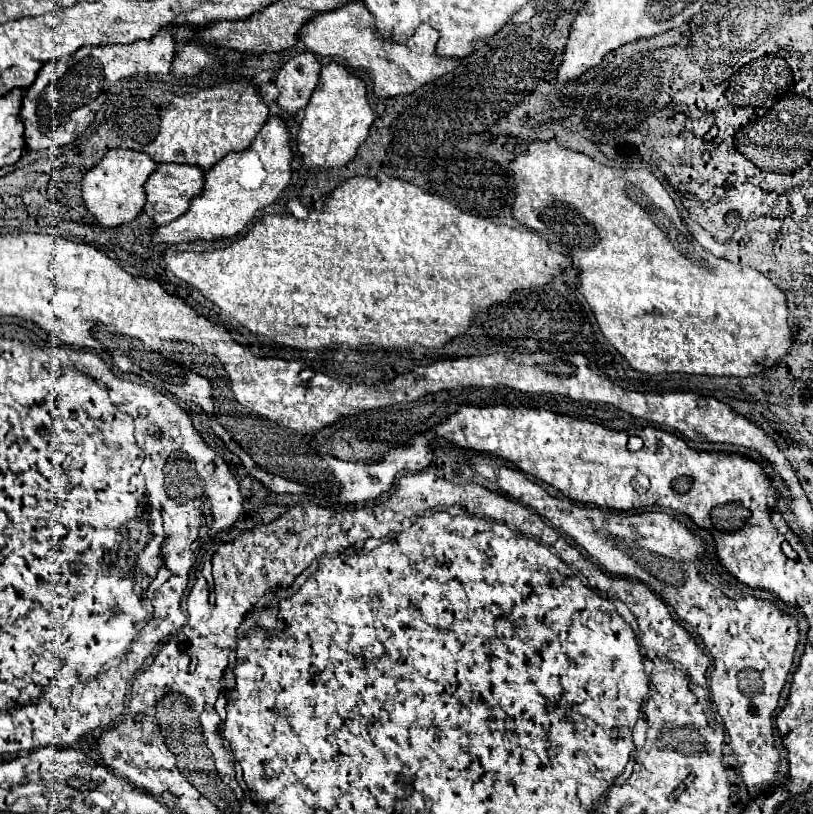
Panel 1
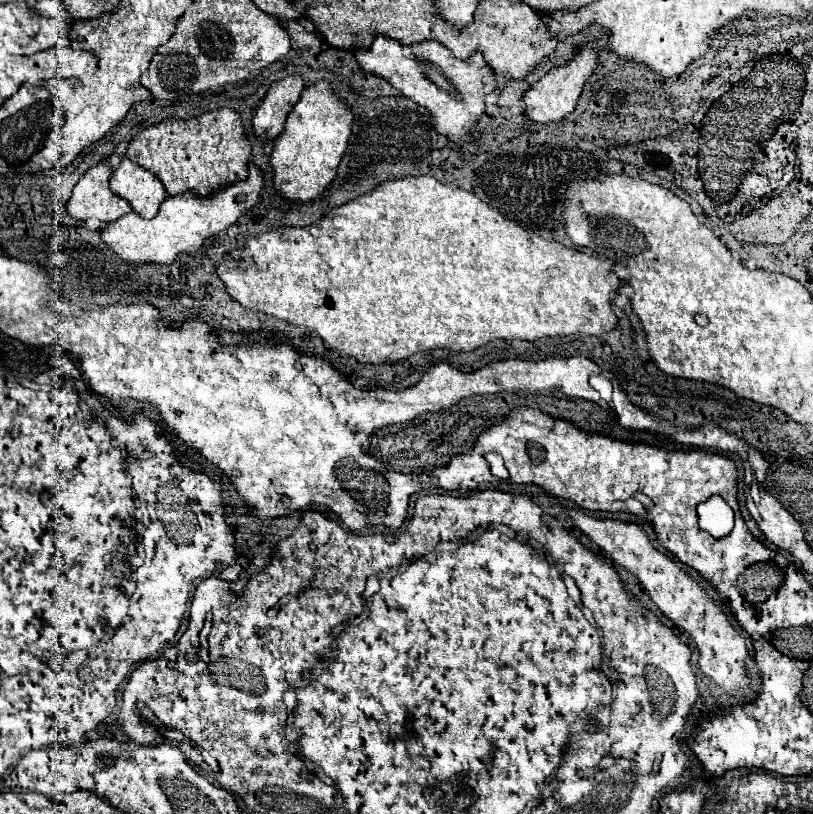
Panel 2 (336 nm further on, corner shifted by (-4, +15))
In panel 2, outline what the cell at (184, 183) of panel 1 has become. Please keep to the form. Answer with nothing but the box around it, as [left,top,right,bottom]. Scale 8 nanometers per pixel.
[111,158,167,218]

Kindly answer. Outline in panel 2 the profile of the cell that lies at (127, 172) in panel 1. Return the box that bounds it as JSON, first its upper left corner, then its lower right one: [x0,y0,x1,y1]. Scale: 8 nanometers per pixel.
[67,162,131,222]

